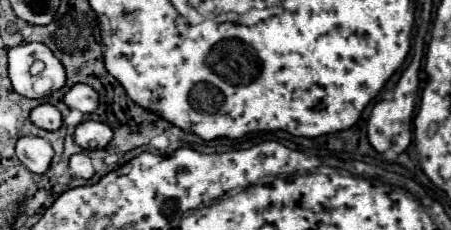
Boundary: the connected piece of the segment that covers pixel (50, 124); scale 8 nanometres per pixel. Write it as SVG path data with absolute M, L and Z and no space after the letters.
M43 103L31 111L31 123L37 125L39 129L47 131L57 131L63 125L63 117L55 105Z

